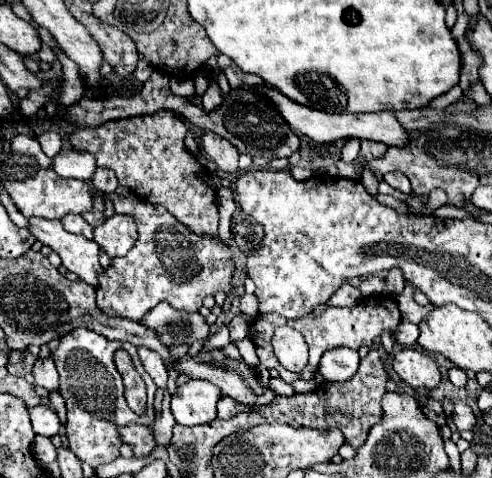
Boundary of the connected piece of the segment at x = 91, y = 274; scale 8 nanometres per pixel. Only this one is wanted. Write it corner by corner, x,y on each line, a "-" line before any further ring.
41,216
29,218
29,232
57,252
69,272
75,272
83,282
97,288
97,272
101,272
97,242
67,232
61,220
45,220

